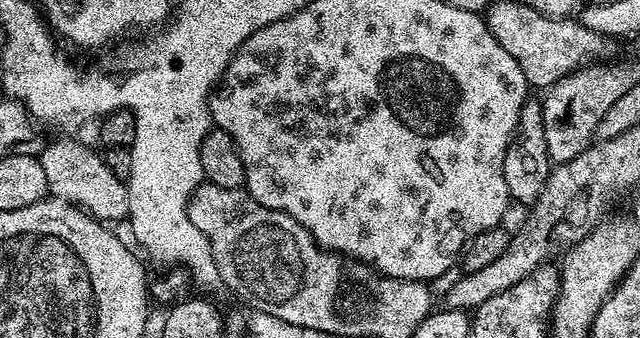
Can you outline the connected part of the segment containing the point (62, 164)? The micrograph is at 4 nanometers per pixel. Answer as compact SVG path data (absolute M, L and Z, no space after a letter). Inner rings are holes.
M77 140L63 142L59 148L44 151L39 157L48 189L52 195L85 210L87 214L101 222L113 224L117 220L126 221L130 217L133 200L125 200L125 192L119 182L103 168L99 154L91 152Z

